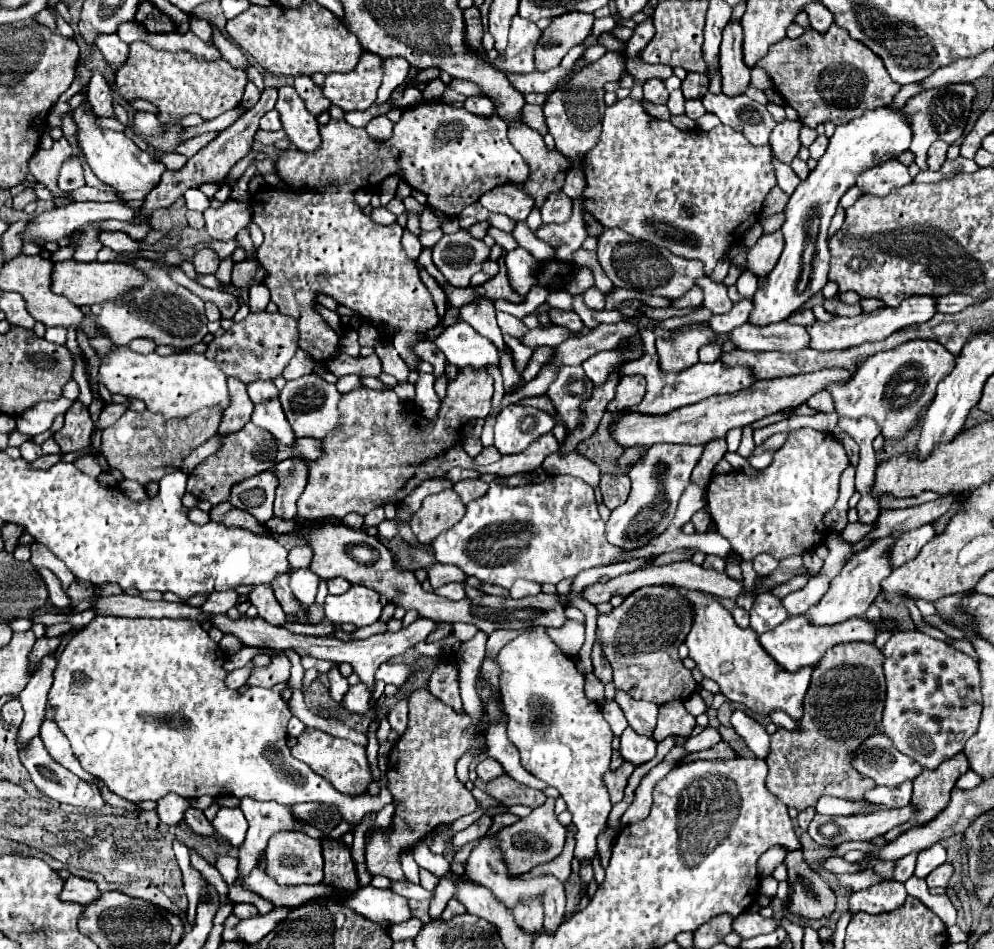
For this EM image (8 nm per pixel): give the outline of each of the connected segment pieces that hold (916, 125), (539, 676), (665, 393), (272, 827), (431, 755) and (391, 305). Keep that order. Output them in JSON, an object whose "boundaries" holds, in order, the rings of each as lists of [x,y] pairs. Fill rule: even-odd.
{"boundaries":[[[[962,83],[962,85],[946,85],[946,87],[922,91],[908,99],[908,103],[902,109],[902,113],[908,115],[910,129],[912,129],[912,143],[910,143],[908,151],[914,153],[914,161],[922,171],[928,169],[926,151],[936,139],[942,139],[948,145],[952,145],[962,137],[974,95],[976,95],[974,87],[970,83]]],[[[534,627],[528,633],[522,633],[514,641],[510,641],[498,655],[496,661],[502,669],[500,675],[500,693],[502,703],[508,717],[508,737],[516,745],[522,765],[534,777],[542,779],[550,787],[556,787],[562,799],[568,803],[568,811],[572,813],[572,823],[576,823],[576,859],[592,861],[598,857],[596,837],[606,829],[606,819],[612,809],[610,797],[604,784],[605,772],[609,769],[612,756],[612,731],[598,703],[588,701],[584,697],[584,675],[578,673],[572,657],[564,655],[558,645],[546,635],[544,627]]],[[[642,355],[640,359],[626,363],[619,370],[620,376],[631,375],[631,373],[640,373],[648,381],[648,391],[646,397],[640,405],[634,409],[626,411],[638,411],[644,415],[664,415],[674,409],[680,409],[684,405],[698,403],[702,399],[708,399],[712,395],[726,395],[726,393],[736,393],[754,383],[754,375],[748,367],[724,367],[720,361],[714,363],[696,363],[690,369],[684,369],[682,373],[662,373],[658,369],[658,355]]],[[[244,797],[240,803],[240,809],[246,815],[248,825],[250,825],[250,829],[246,833],[246,841],[242,843],[242,849],[238,849],[238,873],[242,877],[250,875],[250,871],[254,867],[258,867],[258,861],[264,853],[268,839],[278,831],[300,829],[316,839],[324,837],[324,833],[318,831],[314,825],[302,825],[302,821],[298,821],[292,815],[292,809],[272,803],[272,801],[262,803],[262,801]]],[[[416,689],[410,695],[410,719],[406,731],[394,743],[388,755],[388,789],[392,793],[394,819],[390,835],[384,837],[384,829],[374,833],[366,845],[366,865],[372,875],[384,875],[392,881],[406,881],[400,855],[410,851],[416,843],[424,841],[438,825],[452,823],[462,815],[478,809],[476,799],[468,789],[456,785],[456,761],[476,745],[474,733],[486,733],[486,713],[476,727],[466,713],[456,713],[452,707],[434,697],[428,689]]],[[[440,99],[420,101],[404,109],[400,121],[392,127],[392,137],[376,141],[368,137],[366,129],[352,127],[344,119],[330,119],[322,129],[322,145],[314,153],[302,153],[298,149],[280,151],[274,159],[276,173],[282,179],[282,187],[264,189],[254,195],[252,221],[262,229],[264,243],[258,249],[258,263],[264,267],[264,285],[270,289],[270,299],[278,305],[278,313],[294,317],[298,321],[298,347],[306,351],[316,362],[325,362],[336,355],[339,337],[316,311],[316,297],[330,295],[338,305],[346,305],[370,319],[378,331],[392,333],[392,345],[404,359],[410,371],[416,371],[420,357],[414,353],[414,345],[426,339],[426,331],[438,325],[436,303],[418,275],[418,263],[412,261],[400,239],[404,229],[397,223],[384,226],[375,224],[354,203],[358,189],[370,189],[380,185],[386,177],[396,175],[412,189],[422,191],[428,203],[446,217],[458,217],[464,207],[476,203],[486,191],[504,183],[524,183],[528,177],[528,165],[522,155],[510,145],[506,135],[506,121],[502,117],[474,117],[466,109],[454,109]]]]}

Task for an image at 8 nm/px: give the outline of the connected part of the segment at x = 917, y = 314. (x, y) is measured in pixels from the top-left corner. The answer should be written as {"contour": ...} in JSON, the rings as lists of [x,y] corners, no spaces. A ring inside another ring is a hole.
{"contour":[[[908,297],[906,301],[902,301],[896,309],[884,307],[872,313],[860,313],[856,317],[834,317],[832,321],[824,323],[824,321],[812,321],[810,325],[806,325],[806,331],[810,335],[810,349],[816,351],[842,351],[842,349],[850,349],[868,341],[882,341],[888,335],[892,335],[898,329],[910,327],[910,325],[922,325],[926,321],[930,321],[936,313],[936,299],[934,297]]]}

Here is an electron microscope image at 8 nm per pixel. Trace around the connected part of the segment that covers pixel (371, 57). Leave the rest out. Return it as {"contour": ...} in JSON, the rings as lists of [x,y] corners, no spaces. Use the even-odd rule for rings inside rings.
{"contour":[[[364,51],[358,61],[358,67],[352,73],[330,73],[322,89],[324,89],[324,95],[340,109],[356,111],[356,109],[368,109],[370,105],[374,105],[374,97],[380,83],[382,83],[382,59],[374,53]]]}

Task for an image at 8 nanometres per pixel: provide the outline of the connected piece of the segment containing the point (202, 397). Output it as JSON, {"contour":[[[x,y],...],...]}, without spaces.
{"contour":[[[114,345],[112,351],[100,355],[98,381],[110,391],[126,399],[140,399],[152,413],[162,413],[164,421],[182,419],[204,407],[230,407],[230,393],[226,377],[218,363],[204,353],[180,353],[162,357],[158,353],[142,355],[128,345]]]}

